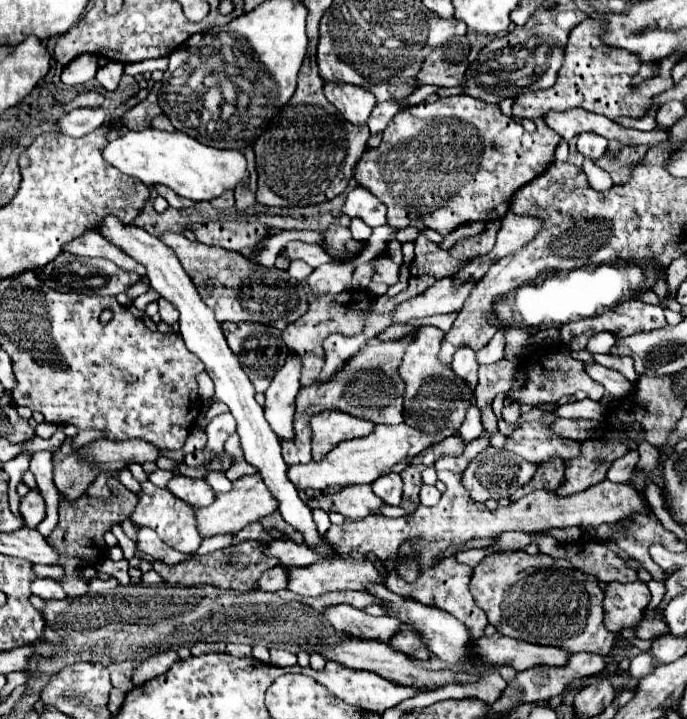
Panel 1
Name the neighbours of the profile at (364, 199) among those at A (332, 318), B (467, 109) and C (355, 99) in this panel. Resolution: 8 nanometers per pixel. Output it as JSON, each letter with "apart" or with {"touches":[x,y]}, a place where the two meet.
{"A":"apart","B":{"touches":[377,198]},"C":"apart"}

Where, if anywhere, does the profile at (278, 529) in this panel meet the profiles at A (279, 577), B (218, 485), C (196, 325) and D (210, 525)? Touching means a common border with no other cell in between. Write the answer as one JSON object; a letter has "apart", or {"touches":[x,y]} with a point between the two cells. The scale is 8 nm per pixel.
{"A":"apart","B":"apart","C":{"touches":[290,524]},"D":{"touches":[267,515]}}

